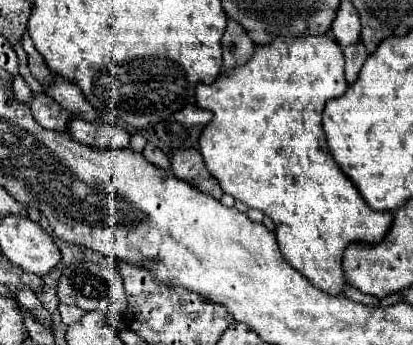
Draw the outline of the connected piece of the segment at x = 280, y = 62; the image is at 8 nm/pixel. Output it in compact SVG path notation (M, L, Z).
M280 36L274 38L270 44L256 44L252 58L244 64L244 66L236 66L236 70L230 70L228 74L220 74L212 84L198 84L196 86L196 102L200 108L206 108L212 112L212 122L204 128L204 134L200 136L200 154L206 162L206 168L210 170L212 176L216 176L218 184L222 186L222 190L226 194L232 194L236 200L248 204L250 208L258 208L262 210L266 216L270 216L276 224L276 238L278 238L278 246L280 252L284 254L286 262L292 264L298 272L302 272L314 286L330 292L330 294L342 294L342 286L346 282L344 272L342 272L342 252L350 242L356 240L364 240L364 242L380 242L386 234L386 230L392 224L392 212L376 212L372 210L366 200L360 196L360 192L356 190L356 186L346 178L346 174L340 170L340 166L334 162L334 158L330 156L330 152L326 150L326 138L324 138L324 130L322 130L322 110L326 100L336 98L340 94L344 94L344 90L348 88L348 82L344 78L344 54L340 44L328 36Z

